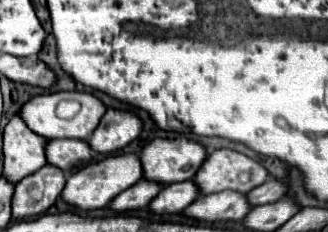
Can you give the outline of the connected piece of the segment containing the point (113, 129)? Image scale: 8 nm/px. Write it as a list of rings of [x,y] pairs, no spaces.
[[[106,110],[98,128],[88,138],[88,146],[96,154],[112,154],[138,138],[142,122],[132,112]]]

